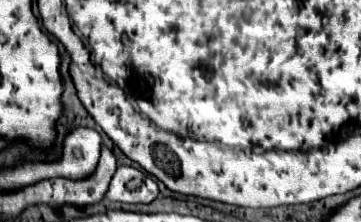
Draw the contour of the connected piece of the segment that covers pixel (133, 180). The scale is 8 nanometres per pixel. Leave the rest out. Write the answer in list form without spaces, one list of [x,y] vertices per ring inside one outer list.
[[[120,166],[110,182],[106,198],[128,204],[150,204],[158,196],[158,192],[158,184],[142,170]]]

